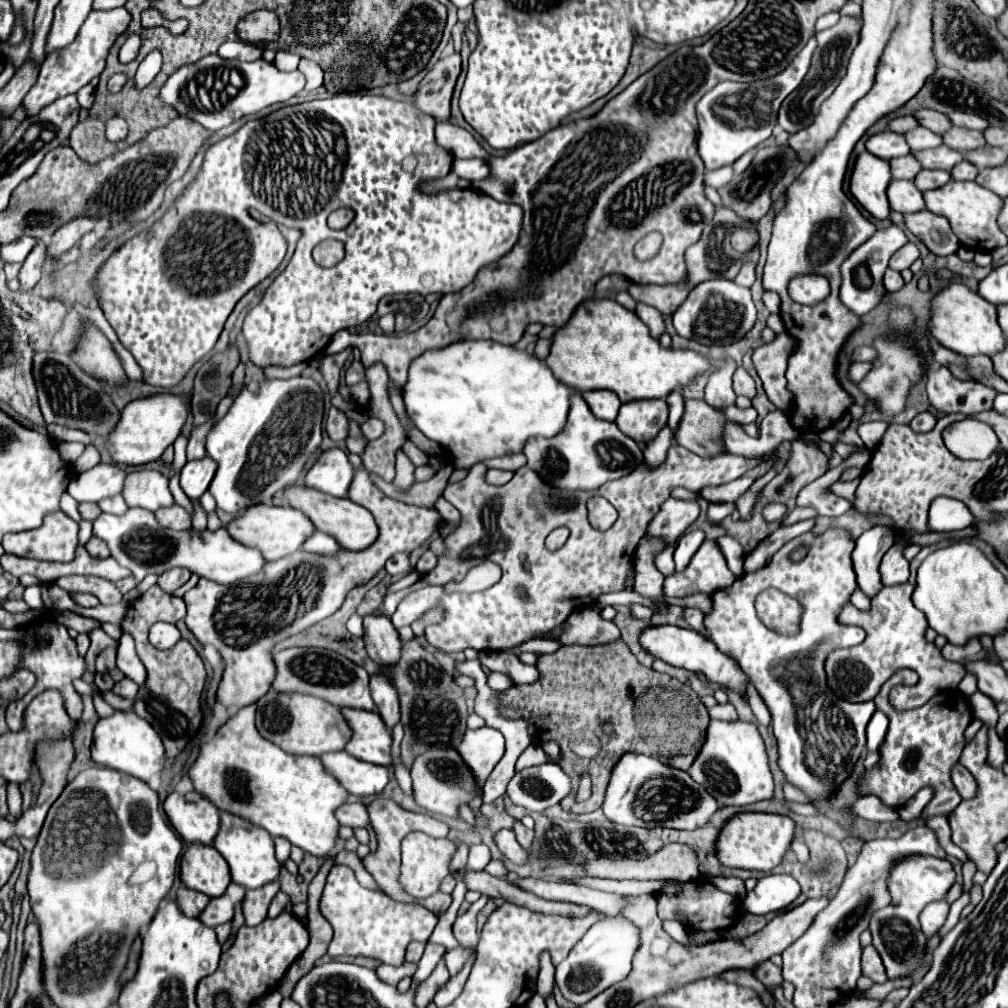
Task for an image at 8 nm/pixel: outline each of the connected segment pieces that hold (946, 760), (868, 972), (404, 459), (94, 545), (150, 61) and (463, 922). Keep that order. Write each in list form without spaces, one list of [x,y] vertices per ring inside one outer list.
[[[909,669],[897,671],[877,693],[875,707],[889,717],[889,729],[885,741],[879,747],[879,763],[873,769],[867,769],[857,785],[859,795],[877,795],[889,807],[901,807],[911,799],[919,789],[931,787],[933,799],[922,811],[925,820],[935,815],[949,815],[961,801],[959,793],[951,783],[951,767],[957,763],[965,747],[965,729],[971,723],[971,711],[967,699],[955,691],[941,691],[931,697],[925,705],[909,711],[895,711],[889,705],[889,691],[893,685],[915,685],[917,673]]]
[[[865,947],[863,949],[861,967],[863,967],[863,975],[869,977],[873,983],[885,983],[887,981],[881,957],[879,957],[879,953],[873,947]]]
[[[399,449],[397,451],[397,477],[393,481],[395,487],[401,487],[401,489],[407,489],[415,479],[413,479],[413,471],[415,471],[415,465],[409,461],[409,457]]]
[[[91,537],[91,539],[85,543],[85,549],[87,549],[89,555],[93,555],[93,557],[109,557],[109,549],[107,549],[107,545],[105,545],[99,537]]]
[[[151,51],[139,65],[137,75],[135,75],[135,89],[145,89],[161,71],[161,53],[159,51]]]
[[[481,895],[481,897],[469,907],[469,911],[467,911],[465,915],[459,915],[459,917],[455,919],[455,923],[453,923],[453,935],[455,935],[455,939],[459,941],[459,945],[465,947],[465,949],[475,949],[475,945],[477,945],[477,941],[479,941],[479,933],[477,933],[477,929],[475,929],[475,915],[483,909],[483,905],[487,903],[487,899],[489,899],[489,897]]]

